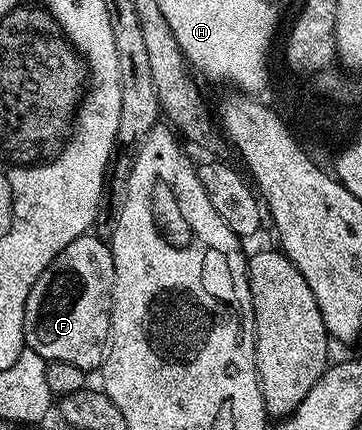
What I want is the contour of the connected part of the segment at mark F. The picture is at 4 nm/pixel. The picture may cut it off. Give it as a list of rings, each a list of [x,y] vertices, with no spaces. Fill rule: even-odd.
[[[93,233],[80,235],[63,253],[43,269],[31,289],[25,306],[25,345],[46,361],[67,361],[86,373],[93,373],[105,362],[109,345],[109,314],[113,308],[115,265],[110,244]]]

